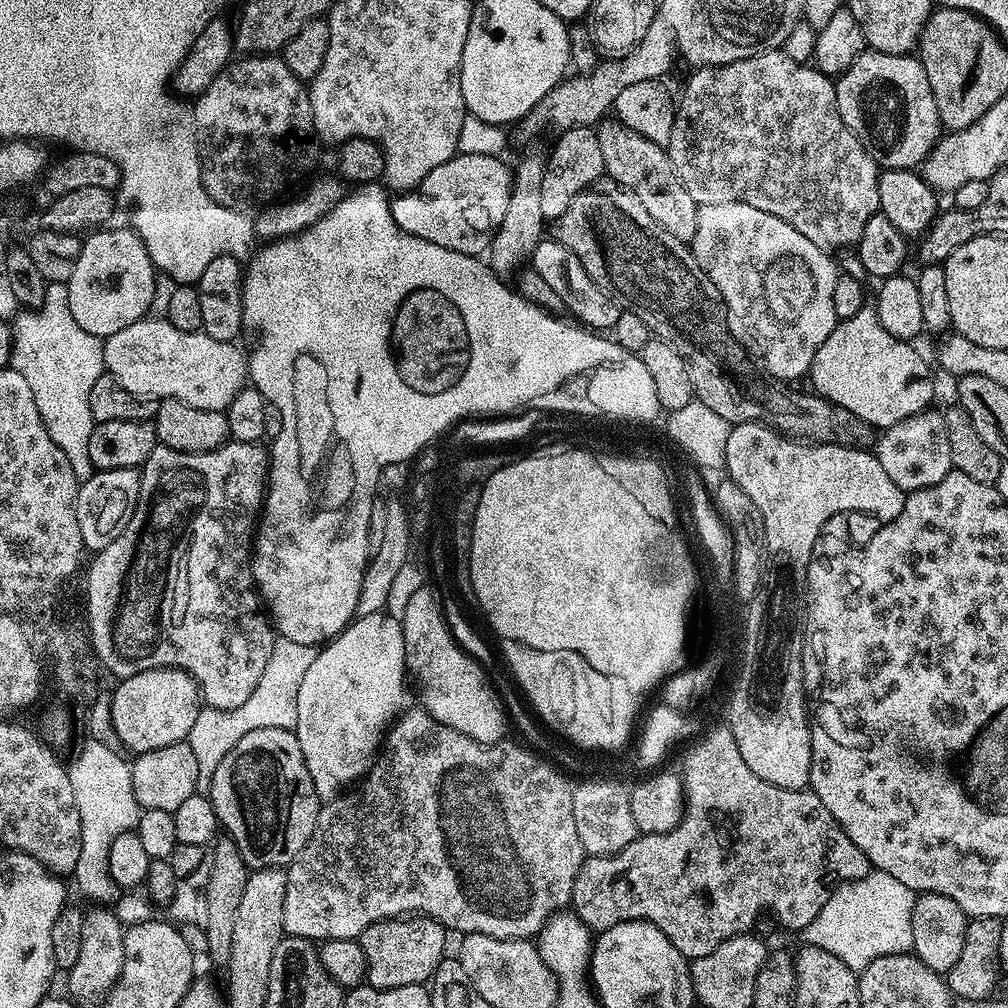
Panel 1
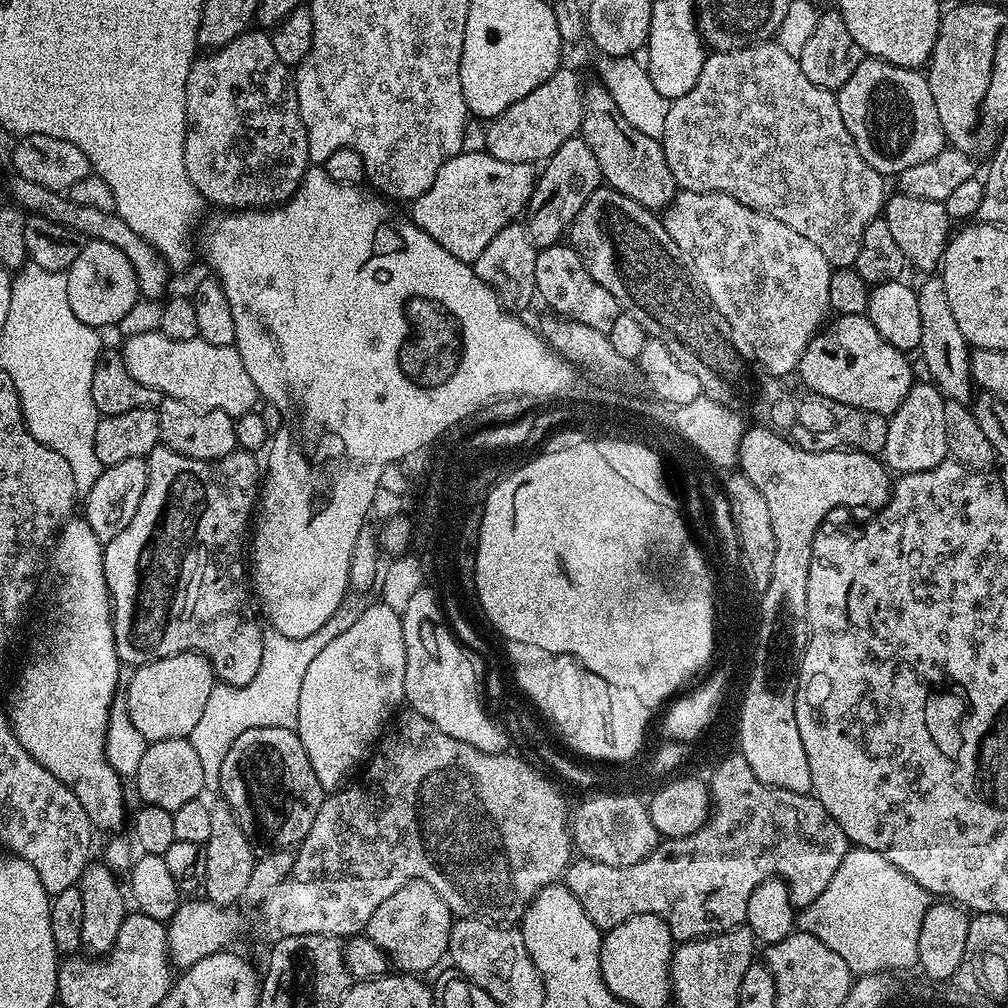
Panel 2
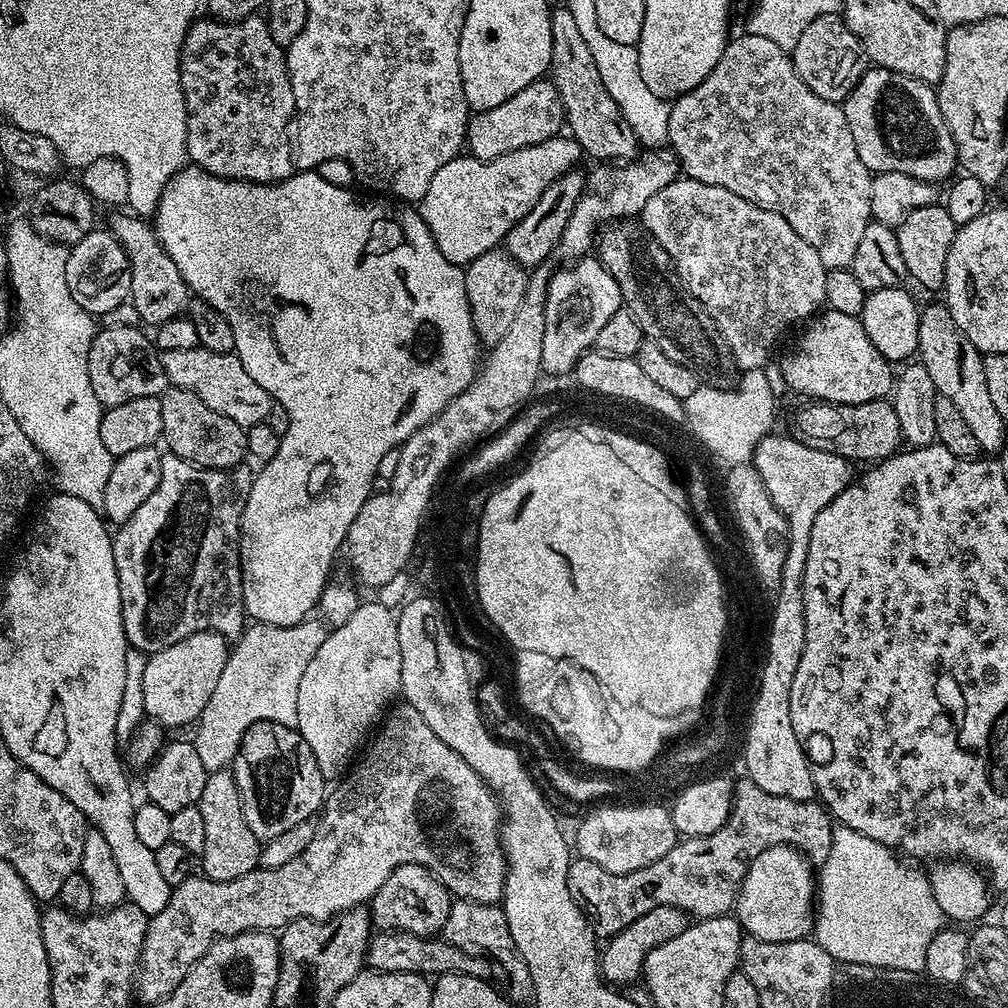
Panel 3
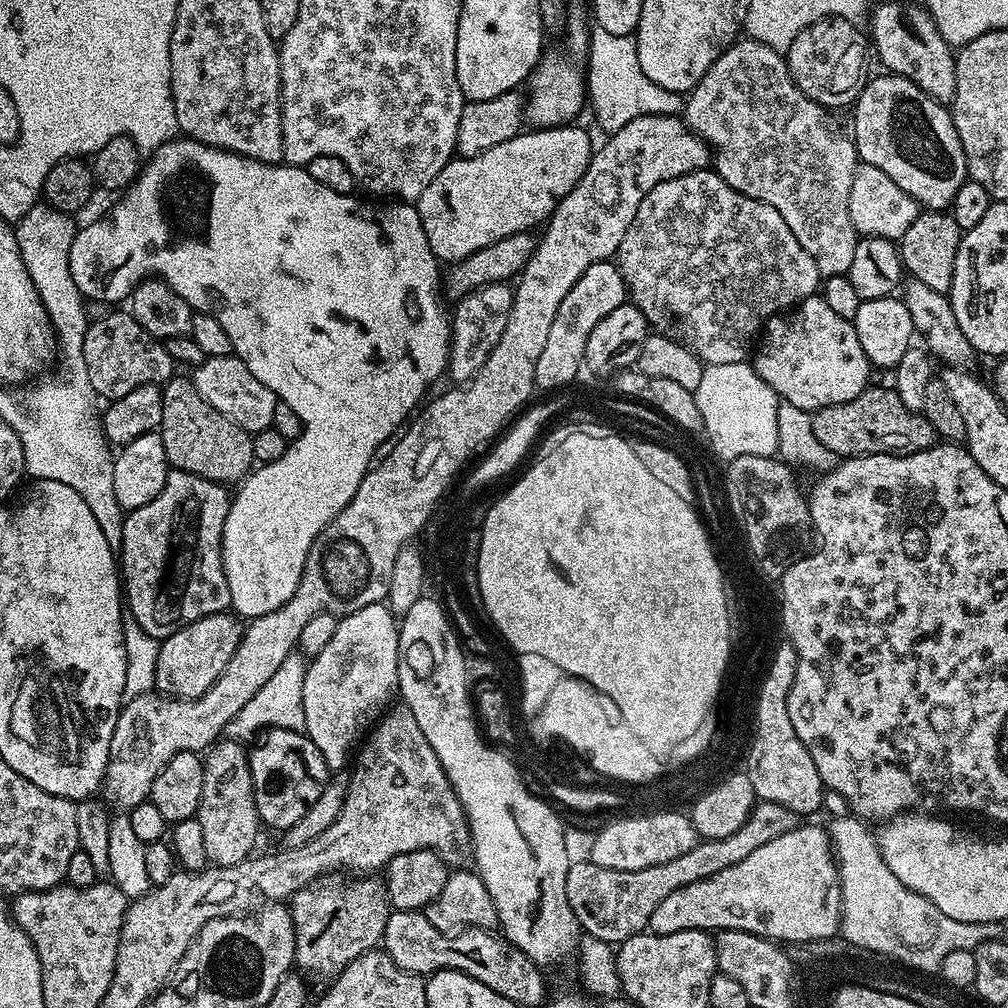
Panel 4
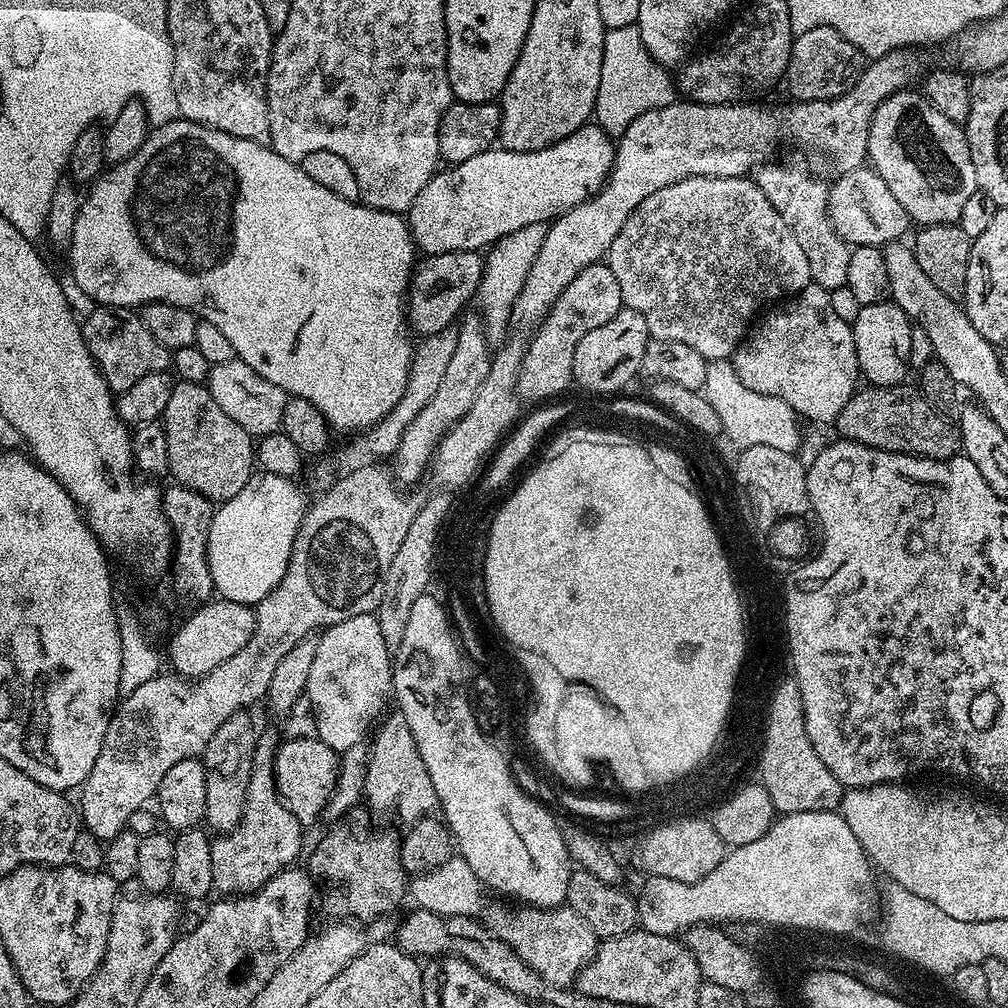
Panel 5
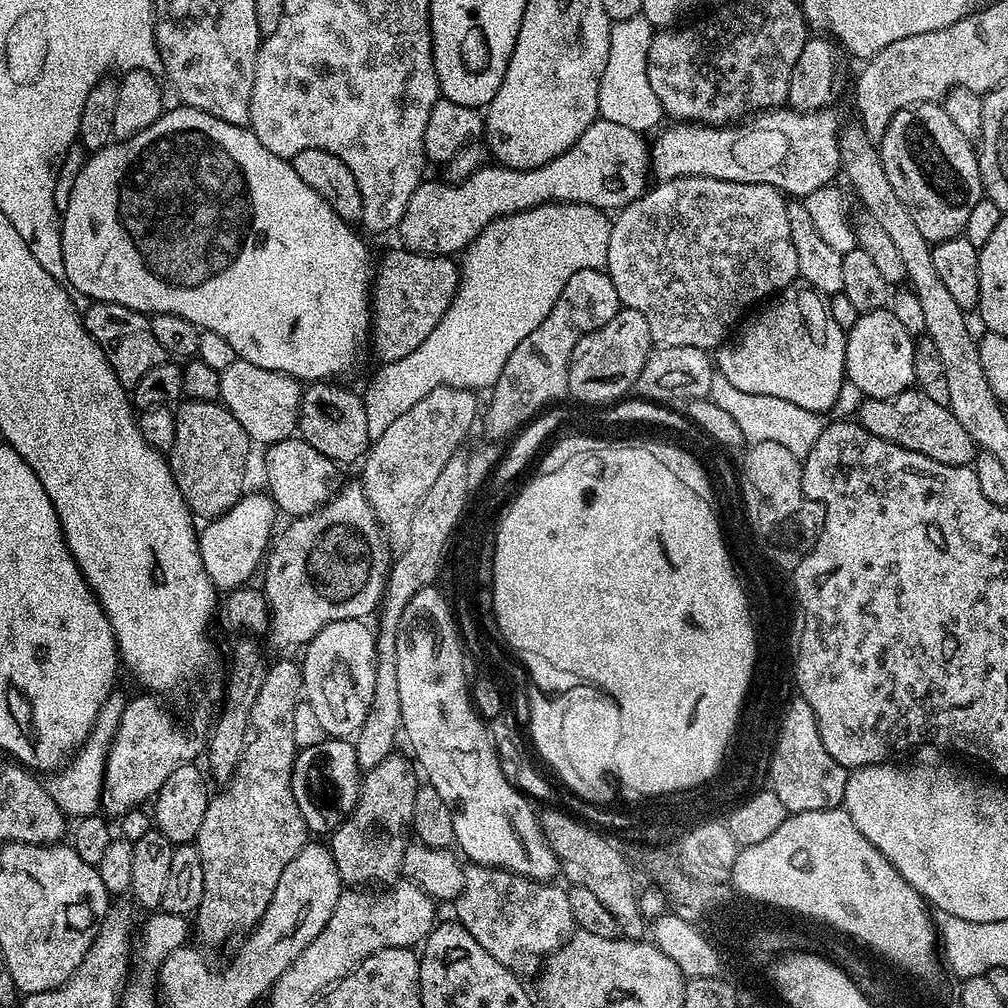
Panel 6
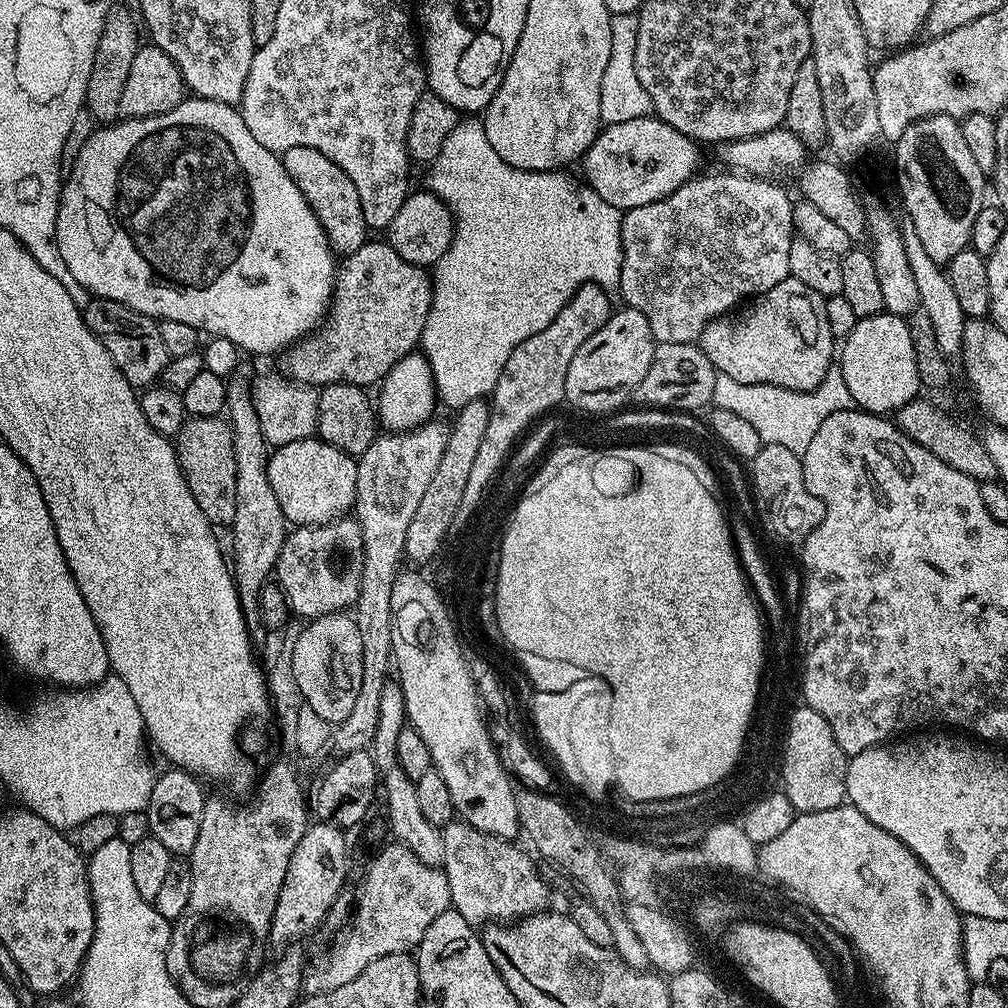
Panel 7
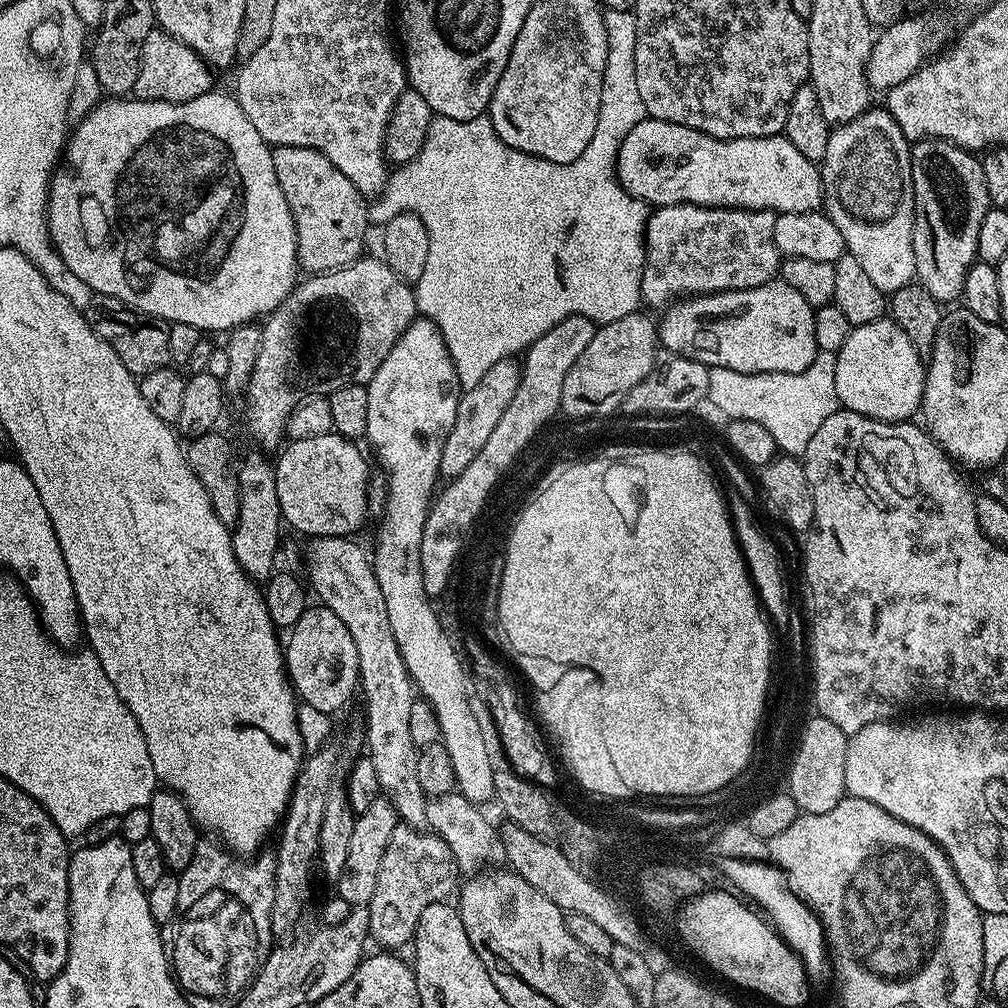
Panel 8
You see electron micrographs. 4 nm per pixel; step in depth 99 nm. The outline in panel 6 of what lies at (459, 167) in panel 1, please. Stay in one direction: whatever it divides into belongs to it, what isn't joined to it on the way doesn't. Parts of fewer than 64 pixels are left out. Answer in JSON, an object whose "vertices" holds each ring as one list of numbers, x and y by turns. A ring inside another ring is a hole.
{"vertices":[[598,118,588,127,586,134,582,134,582,138,578,138,578,142,570,146,570,150,537,168,481,166,465,180,456,183,439,184,431,178,425,179,418,190,410,194,410,202,406,202,406,214,402,214,398,229,399,243,409,252,420,252,424,256,452,256,463,253,490,222,538,204,589,204,605,210,625,208,630,202,643,196,650,184,650,144,640,136,643,135,637,129,614,122,610,118]]}

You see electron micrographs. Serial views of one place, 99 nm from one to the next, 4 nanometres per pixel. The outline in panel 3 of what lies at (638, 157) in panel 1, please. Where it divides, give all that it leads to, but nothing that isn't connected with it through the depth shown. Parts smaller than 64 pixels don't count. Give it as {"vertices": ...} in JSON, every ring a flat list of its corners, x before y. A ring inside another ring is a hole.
{"vertices":[[563,6,555,7,551,14,551,66,548,74,562,98,567,129,587,157,589,155,596,162,627,162,636,158,640,150,639,140,603,85,594,56,583,41,574,16]]}

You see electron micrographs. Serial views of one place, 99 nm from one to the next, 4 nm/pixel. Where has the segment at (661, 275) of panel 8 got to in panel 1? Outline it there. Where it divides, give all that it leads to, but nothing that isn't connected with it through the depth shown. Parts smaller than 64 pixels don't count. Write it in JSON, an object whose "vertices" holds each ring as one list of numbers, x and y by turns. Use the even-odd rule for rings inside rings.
{"vertices":[[743,202,699,205,697,230,690,247,704,268,711,272,708,284,723,303,728,328,734,338,738,338,749,352,755,354,764,371,774,378,796,382,792,380,799,376,807,377,812,371,818,346,830,338,838,323,834,314,834,282,838,264,828,257,831,255,825,249,814,246,806,234,798,234,794,226,782,222,782,218,774,218,774,214,766,214,766,210,758,210,758,206]]}

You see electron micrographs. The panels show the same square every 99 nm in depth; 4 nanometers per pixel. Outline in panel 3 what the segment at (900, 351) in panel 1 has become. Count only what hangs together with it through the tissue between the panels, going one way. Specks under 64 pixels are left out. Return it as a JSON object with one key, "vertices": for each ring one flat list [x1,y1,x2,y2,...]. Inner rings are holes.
{"vertices":[[824,310,811,317,806,327,808,329,797,338,796,345,780,360,780,372,794,391,808,396,804,398,811,398,816,402,828,400,832,404,861,404,871,400,883,400,891,393,894,383,893,365,882,354,878,354,874,342,866,338,866,330,859,316]]}

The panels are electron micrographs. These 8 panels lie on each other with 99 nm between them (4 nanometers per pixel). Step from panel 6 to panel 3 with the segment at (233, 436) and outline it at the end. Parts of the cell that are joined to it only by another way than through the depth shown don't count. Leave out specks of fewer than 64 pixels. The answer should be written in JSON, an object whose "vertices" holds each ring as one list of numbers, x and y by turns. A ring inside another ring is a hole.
{"vertices":[[168,387,160,397,162,406,162,437,168,443,167,451,171,455,182,458,186,462,196,464,200,468,235,468,240,459,248,456,248,447,244,437,245,428,238,422,230,422,226,414,218,414,218,410,210,410,202,398,190,394,181,388]]}

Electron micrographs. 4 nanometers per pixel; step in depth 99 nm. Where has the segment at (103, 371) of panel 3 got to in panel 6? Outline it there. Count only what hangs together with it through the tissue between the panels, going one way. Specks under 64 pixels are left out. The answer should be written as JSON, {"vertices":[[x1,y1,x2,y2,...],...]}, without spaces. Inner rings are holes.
{"vertices":[[92,302,89,303,87,308,83,309,82,319,84,328,94,338,94,342,98,342,98,346,106,354,114,374,119,378,125,389,131,390,138,382,142,382,142,378,148,371,154,370,154,366,165,363,164,351,158,342,158,338,154,338,154,330,150,330,150,319,145,313,135,312,126,306,118,306,110,302]]}

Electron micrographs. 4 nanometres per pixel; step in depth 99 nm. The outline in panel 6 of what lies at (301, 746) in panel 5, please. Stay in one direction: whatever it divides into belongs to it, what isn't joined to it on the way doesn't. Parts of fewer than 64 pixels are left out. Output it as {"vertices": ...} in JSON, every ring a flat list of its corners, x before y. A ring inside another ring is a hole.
{"vertices":[[325,738,318,746,299,749,292,771,294,802,302,810,309,833,331,834,350,815,358,802,362,769,358,766,356,745,348,738]]}

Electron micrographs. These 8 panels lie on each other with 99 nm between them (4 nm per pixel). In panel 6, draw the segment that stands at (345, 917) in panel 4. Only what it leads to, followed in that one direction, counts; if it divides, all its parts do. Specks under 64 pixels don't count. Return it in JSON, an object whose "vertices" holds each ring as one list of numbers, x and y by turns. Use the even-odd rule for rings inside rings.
{"vertices":[[390,755,363,773,354,810,331,833,334,866,338,866,338,874,345,885,388,886,401,875,402,854,410,832,418,787,417,769,405,756]]}

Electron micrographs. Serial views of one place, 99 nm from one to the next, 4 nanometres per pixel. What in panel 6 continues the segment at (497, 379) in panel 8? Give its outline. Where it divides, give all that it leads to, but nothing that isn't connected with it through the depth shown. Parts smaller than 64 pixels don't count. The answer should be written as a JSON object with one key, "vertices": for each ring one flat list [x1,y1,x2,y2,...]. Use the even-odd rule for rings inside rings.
{"vertices":[[457,454,442,466,438,478,430,490,426,490,426,498,422,498,422,506,414,510,414,522,410,522,410,538,404,548,399,549,400,556,391,561,388,577,384,581,384,595,380,598,378,617,380,628,376,633,376,673,374,674,374,702,370,702,370,714,366,714,366,722,362,722,360,731,354,737,358,766,367,770,378,766,388,756,393,755,396,735,402,732,402,702,398,698,398,626,402,622,402,614,406,612,406,602,418,594,418,590,435,585,435,575,440,563,440,549,445,536,455,524,456,517,463,516,469,507,468,502,468,464,463,455]]}

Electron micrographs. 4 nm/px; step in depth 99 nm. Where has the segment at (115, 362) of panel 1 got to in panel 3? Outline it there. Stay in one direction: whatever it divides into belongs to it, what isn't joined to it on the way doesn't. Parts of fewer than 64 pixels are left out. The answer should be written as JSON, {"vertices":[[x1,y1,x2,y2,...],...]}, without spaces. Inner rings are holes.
{"vertices":[[199,347,194,350,170,350,161,355,160,361,166,370,169,385,181,388,206,402,210,410,218,410,218,414,226,414,230,422,238,422,238,426,248,429,255,424,263,424,270,414,273,398,246,374,242,362,235,354,214,354,214,350]]}

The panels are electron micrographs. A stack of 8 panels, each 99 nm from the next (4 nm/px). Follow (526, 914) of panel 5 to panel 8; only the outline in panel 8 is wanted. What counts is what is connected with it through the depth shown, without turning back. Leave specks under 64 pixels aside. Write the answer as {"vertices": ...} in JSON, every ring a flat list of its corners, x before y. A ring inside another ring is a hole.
{"vertices":[[456,790,433,797,427,804,429,829,450,846,457,869,461,873,468,872,464,874,476,874,485,866,498,866,506,860,504,844,500,841,497,827,493,826,482,811,484,810,479,805]]}

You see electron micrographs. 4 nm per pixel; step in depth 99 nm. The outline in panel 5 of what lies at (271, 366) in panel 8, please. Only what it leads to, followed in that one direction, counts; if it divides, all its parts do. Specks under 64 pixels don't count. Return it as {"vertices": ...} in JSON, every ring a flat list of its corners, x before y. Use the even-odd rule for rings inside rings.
{"vertices":[[480,252,424,256,412,269,412,280,408,283,406,319,409,329,420,338,447,333,451,329,448,327,459,318,460,311,475,301,483,273,484,256]]}

